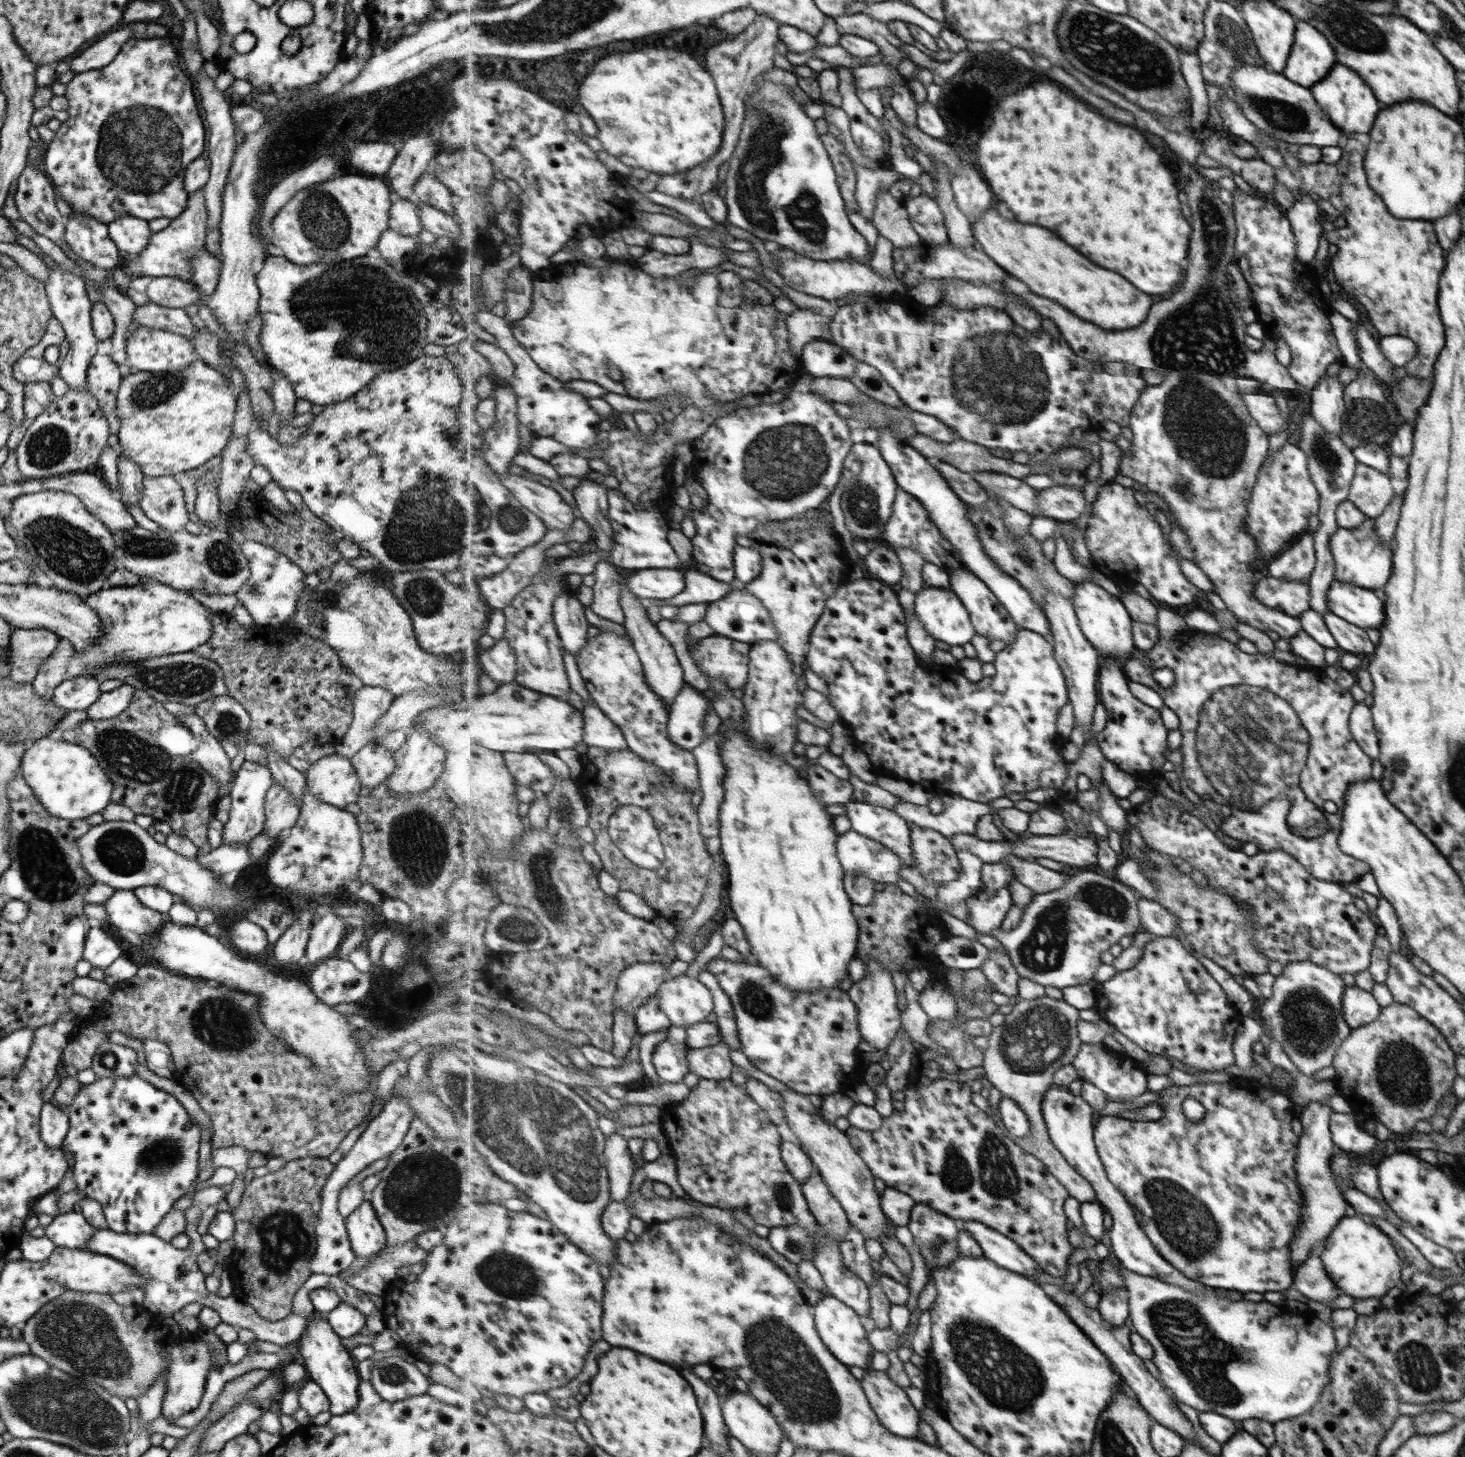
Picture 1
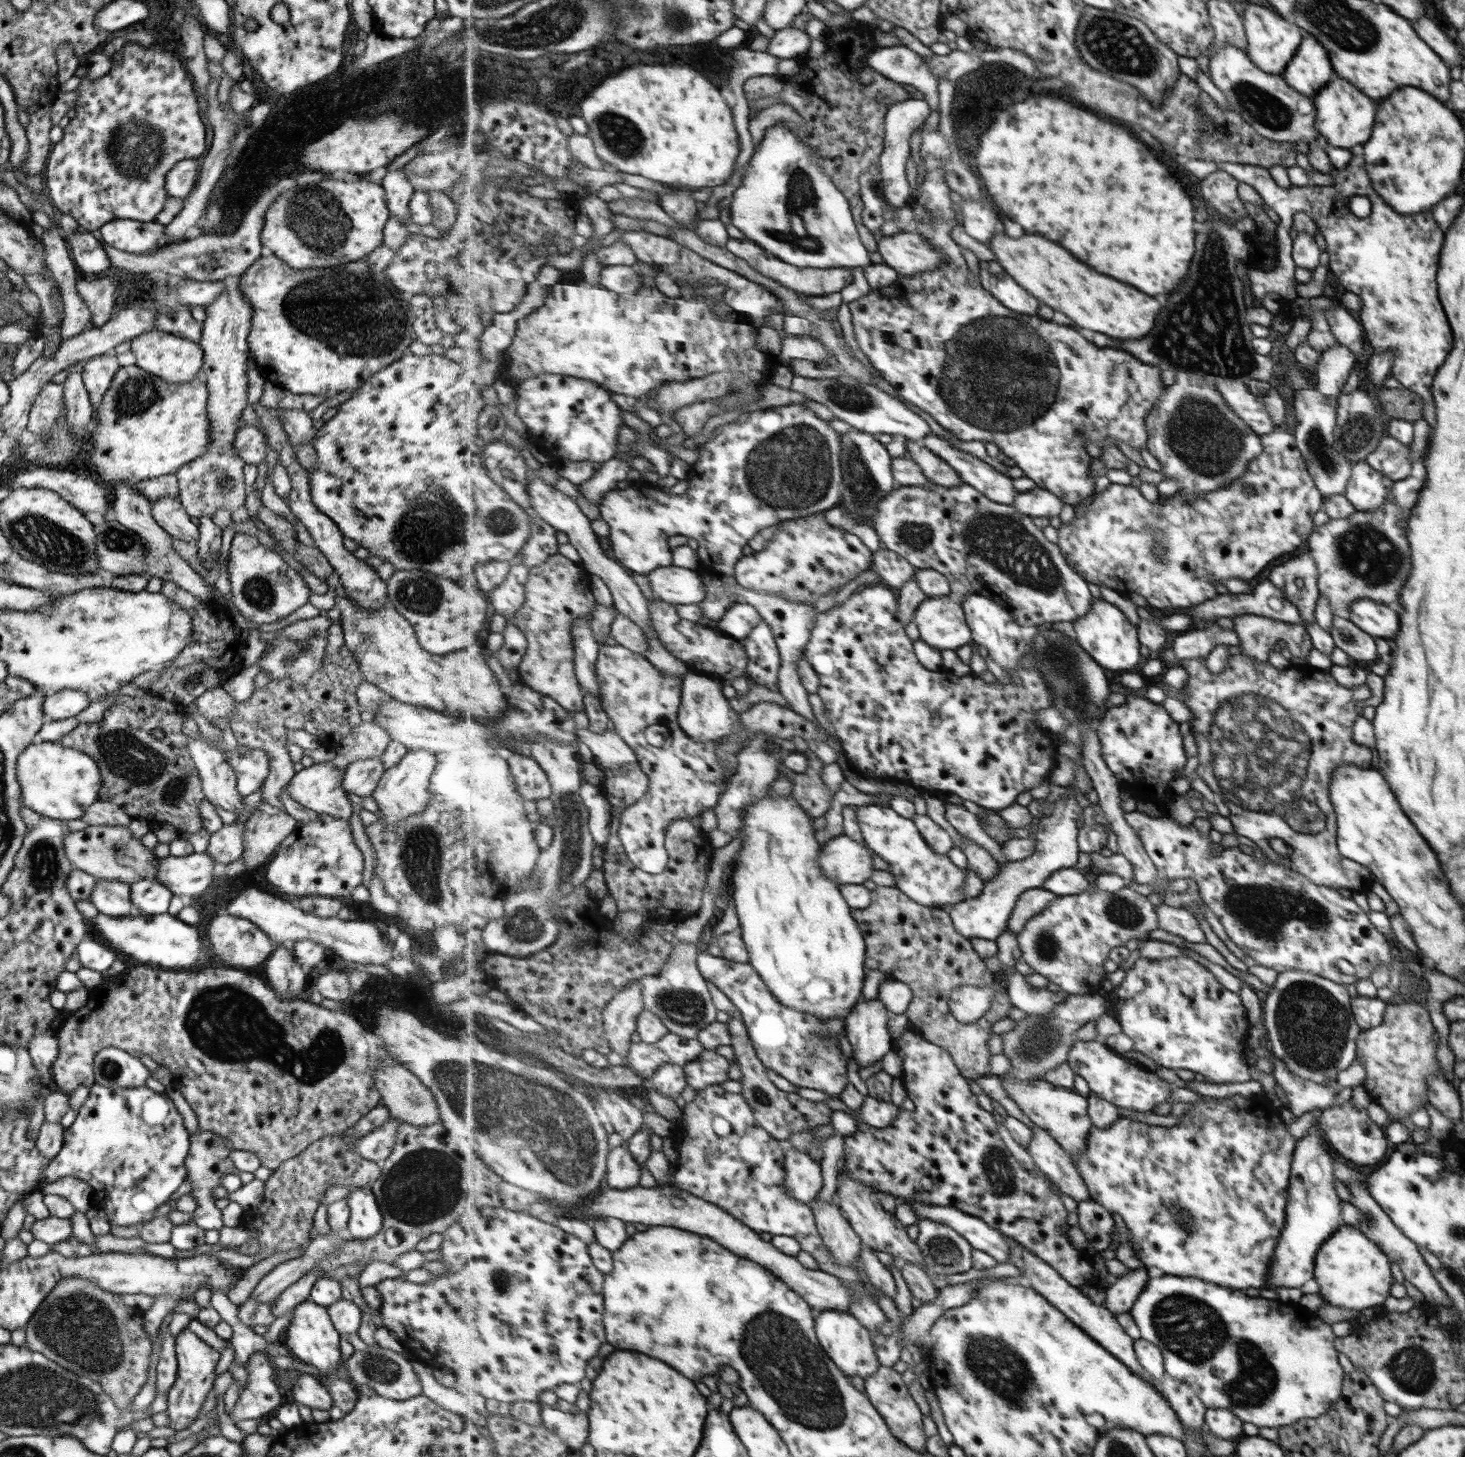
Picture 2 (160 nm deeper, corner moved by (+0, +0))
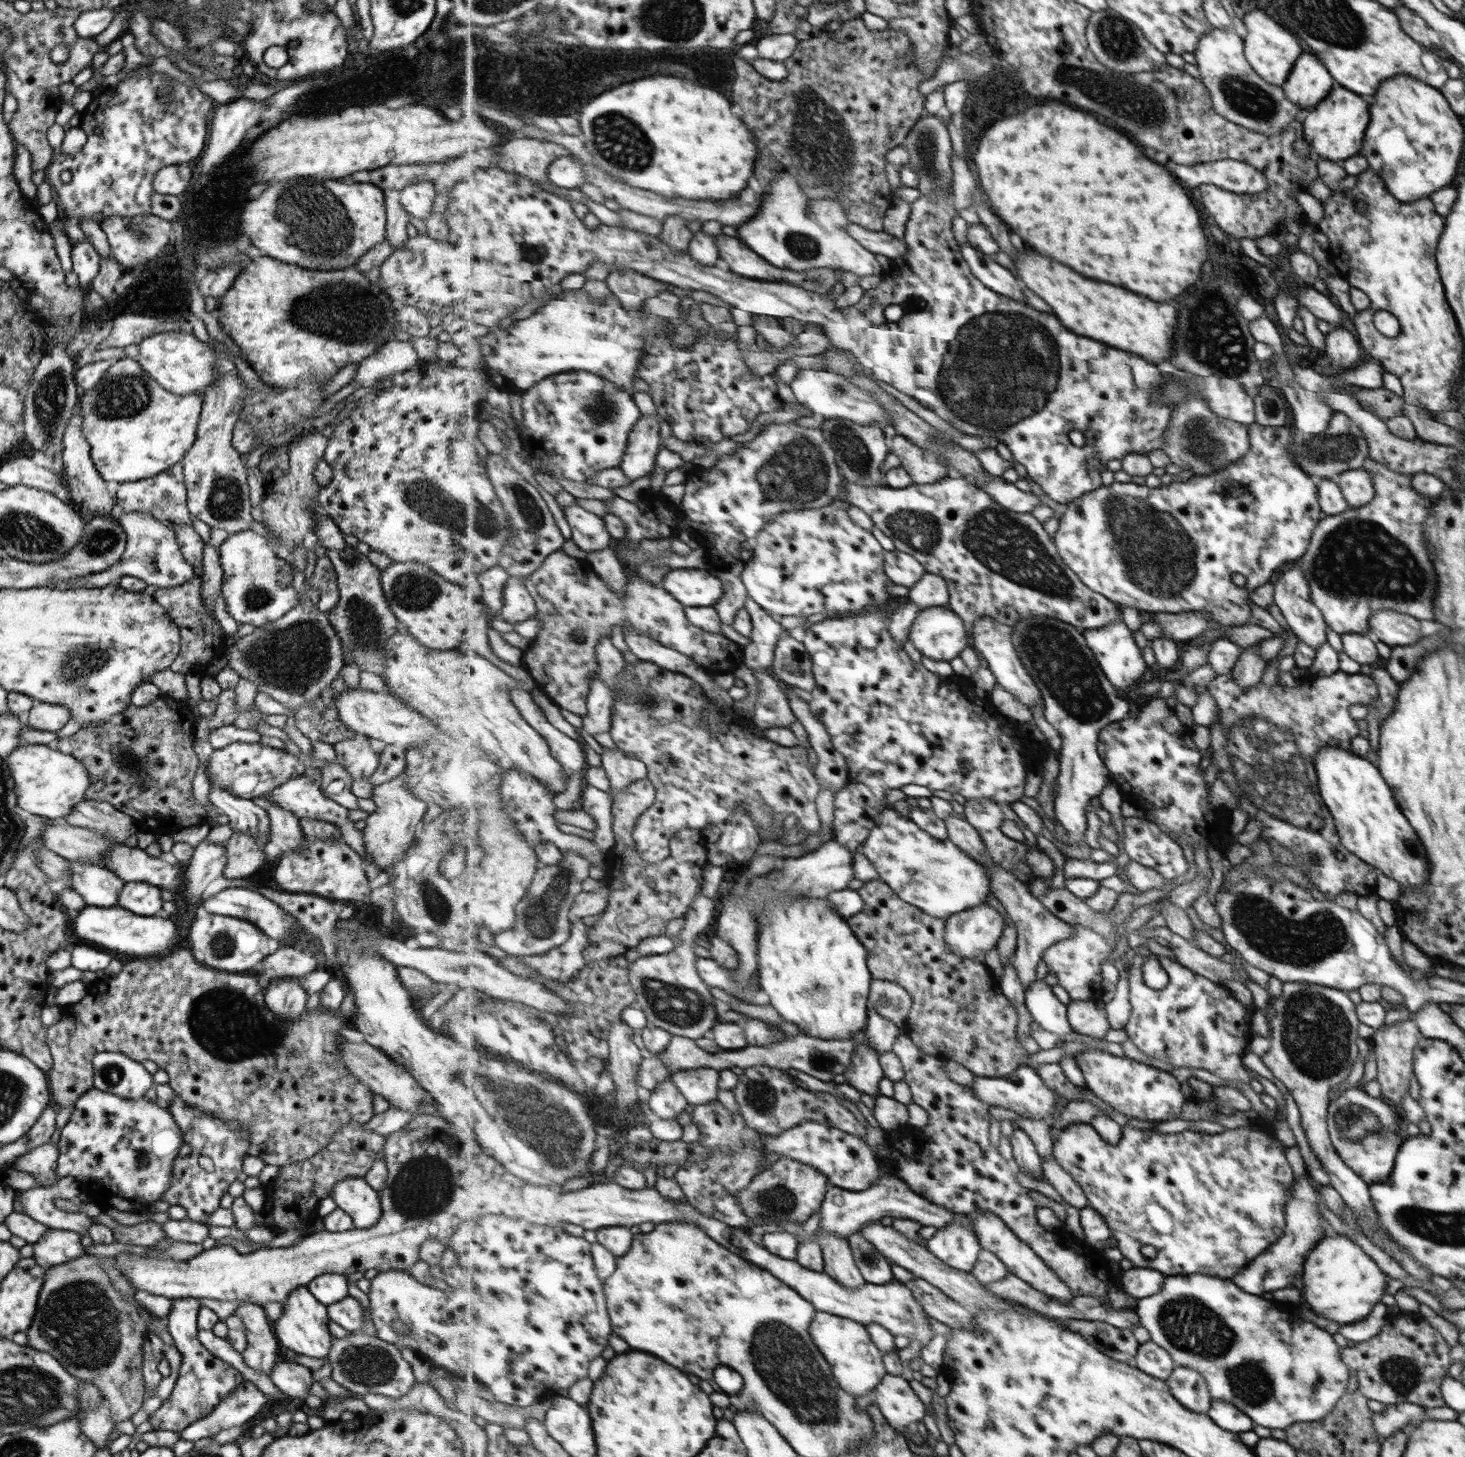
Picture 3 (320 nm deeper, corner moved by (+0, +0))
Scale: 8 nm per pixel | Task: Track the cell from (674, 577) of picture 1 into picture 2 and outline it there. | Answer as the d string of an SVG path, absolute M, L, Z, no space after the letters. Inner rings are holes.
M672 564L660 566L646 576L654 595L669 604L700 604L707 596L706 584L697 570Z

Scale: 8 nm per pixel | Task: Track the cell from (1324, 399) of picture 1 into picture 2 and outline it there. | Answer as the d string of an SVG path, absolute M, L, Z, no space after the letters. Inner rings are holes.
M1338 343L1322 350L1315 368L1315 390L1337 400L1349 370L1355 366L1355 360L1349 348Z

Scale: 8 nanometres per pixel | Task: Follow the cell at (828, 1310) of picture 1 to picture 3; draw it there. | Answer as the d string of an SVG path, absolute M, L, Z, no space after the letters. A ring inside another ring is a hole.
M819 1311L810 1330L813 1340L832 1365L832 1371L840 1381L841 1388L855 1397L872 1396L887 1372L883 1364L883 1352L872 1339L866 1325L850 1318Z

